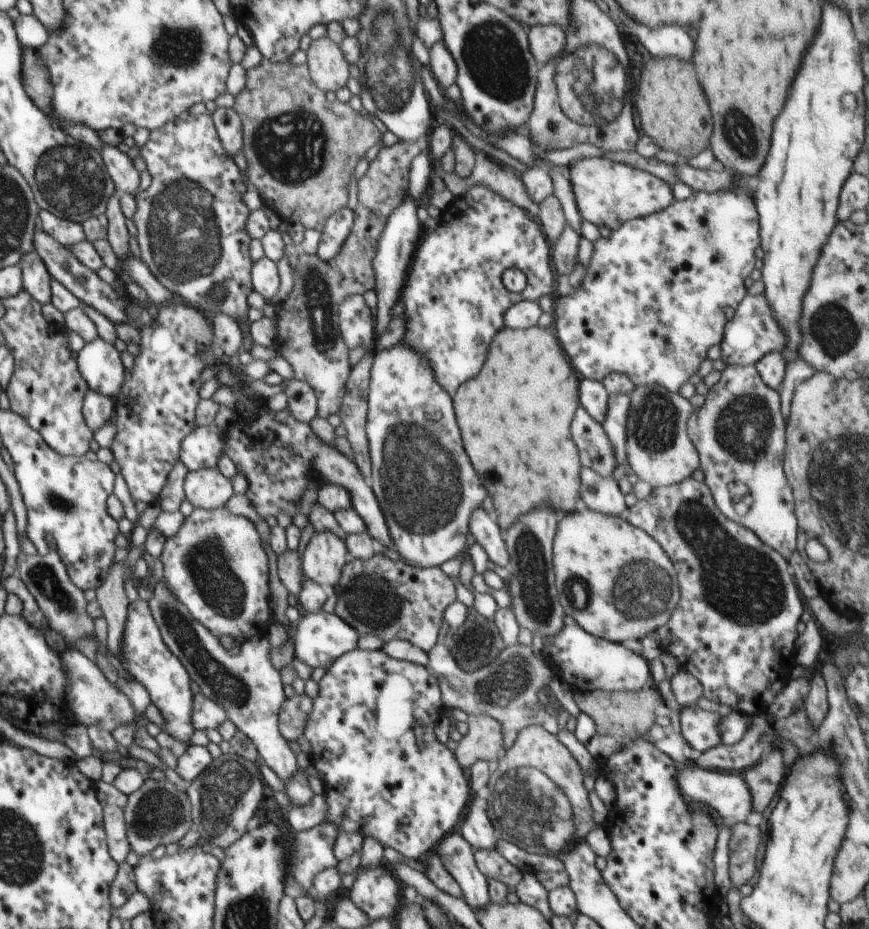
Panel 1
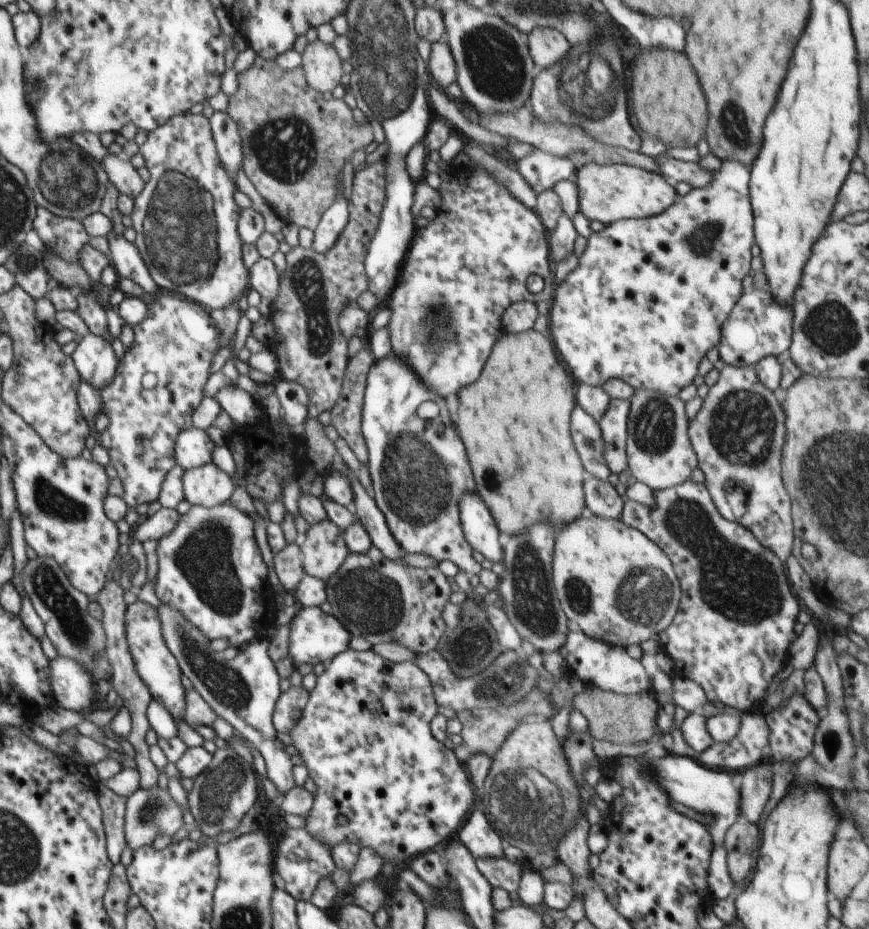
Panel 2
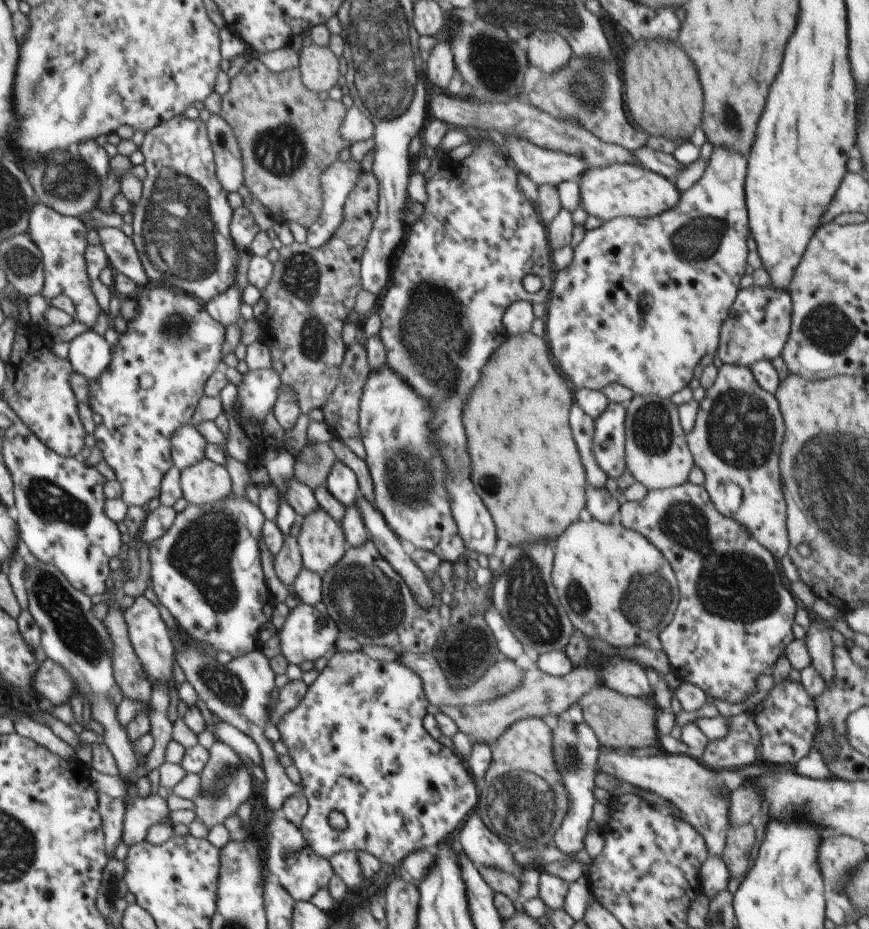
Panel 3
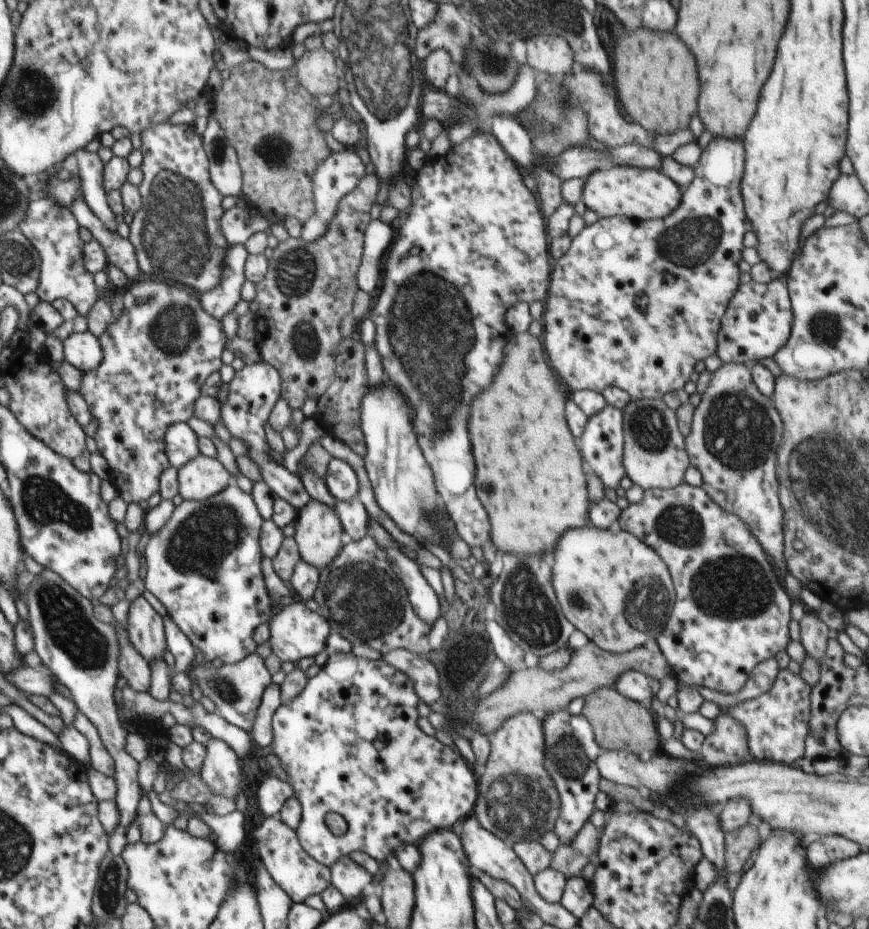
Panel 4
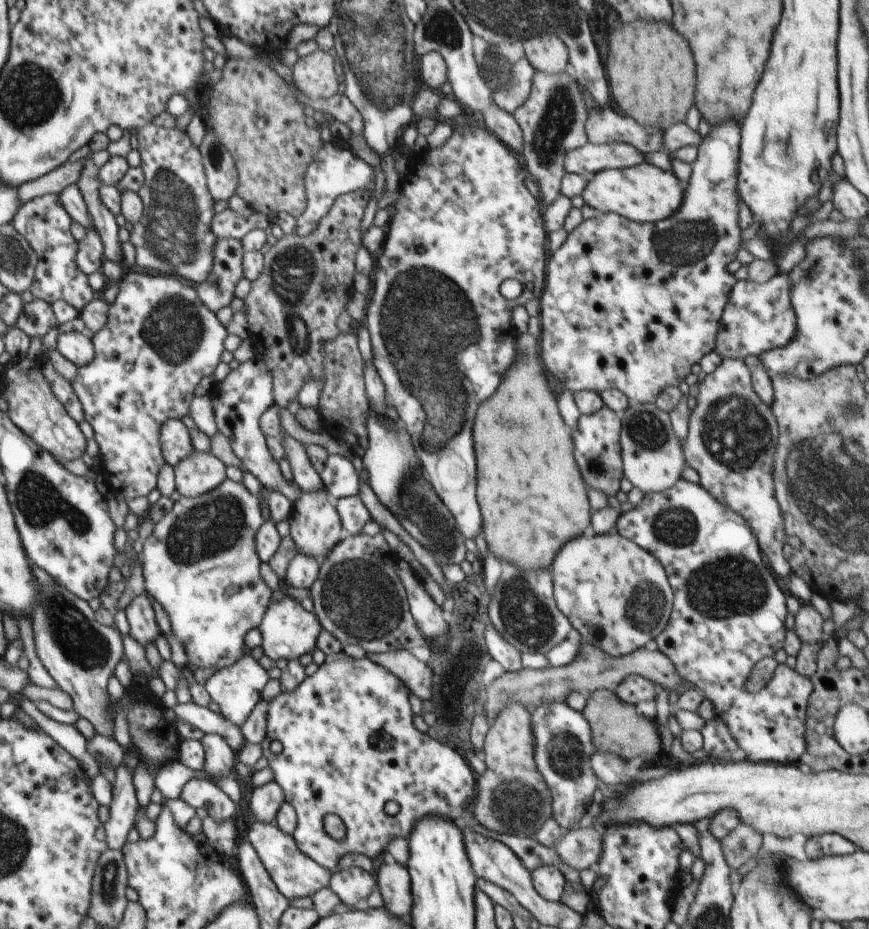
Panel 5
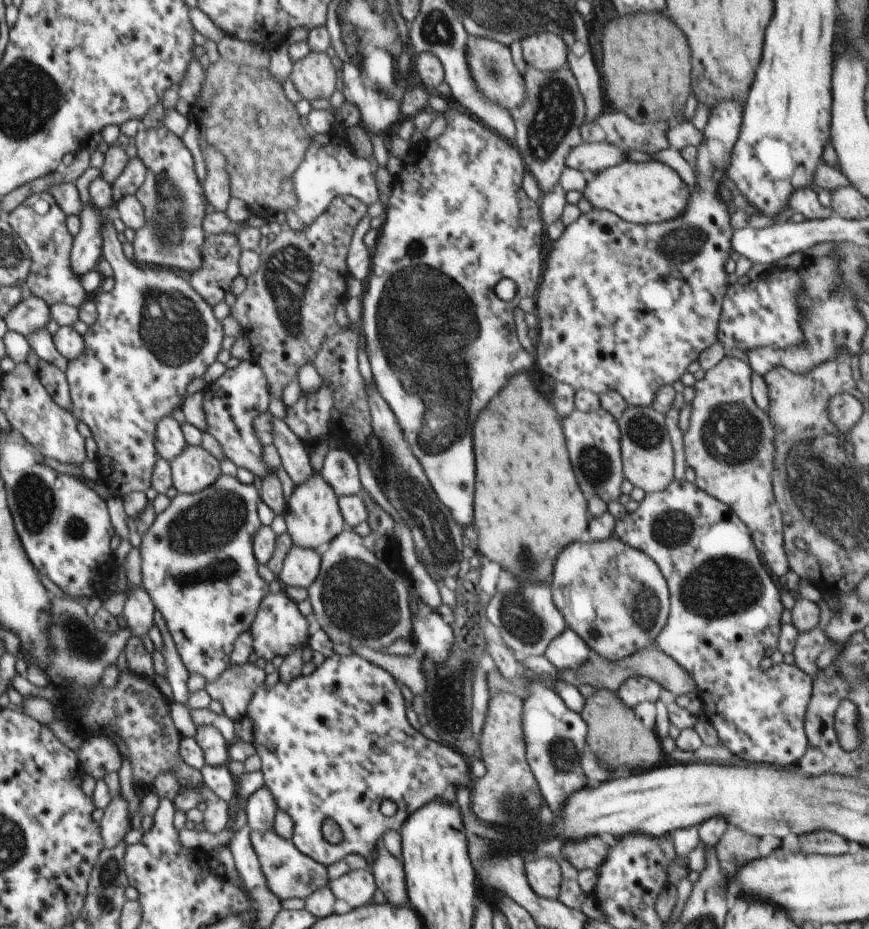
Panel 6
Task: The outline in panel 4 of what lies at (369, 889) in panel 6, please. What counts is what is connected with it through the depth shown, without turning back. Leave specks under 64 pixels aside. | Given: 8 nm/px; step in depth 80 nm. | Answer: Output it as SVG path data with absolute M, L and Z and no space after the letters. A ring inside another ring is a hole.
M340 858L329 867L331 871L331 885L340 890L346 902L358 896L363 896L364 888L373 882L370 875L362 866L358 866L348 858Z

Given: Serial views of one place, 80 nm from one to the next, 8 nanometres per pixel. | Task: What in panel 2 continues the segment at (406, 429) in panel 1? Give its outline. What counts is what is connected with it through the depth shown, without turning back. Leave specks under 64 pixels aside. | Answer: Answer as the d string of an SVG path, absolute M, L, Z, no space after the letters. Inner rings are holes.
M391 353L382 360L375 360L369 369L363 400L361 432L369 457L365 471L372 480L376 506L384 514L392 536L406 554L425 554L438 563L448 560L460 570L468 570L474 564L473 550L462 532L456 503L464 492L476 492L476 482L472 482L472 470L468 468L464 444L450 422L450 414L446 416L444 398L436 392L430 392L422 380L418 380L416 372ZM424 400L438 404L440 420L422 420L416 414L420 402Z

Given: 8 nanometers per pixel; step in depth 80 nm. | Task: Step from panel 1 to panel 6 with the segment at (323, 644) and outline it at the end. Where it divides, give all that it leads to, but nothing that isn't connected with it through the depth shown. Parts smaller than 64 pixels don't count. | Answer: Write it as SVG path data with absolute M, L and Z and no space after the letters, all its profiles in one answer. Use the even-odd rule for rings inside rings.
M282 592L278 594L266 594L258 606L258 612L254 616L254 622L250 624L250 634L254 640L253 652L258 658L272 661L275 656L288 656L290 652L307 645L309 640L308 620L302 616L297 604Z

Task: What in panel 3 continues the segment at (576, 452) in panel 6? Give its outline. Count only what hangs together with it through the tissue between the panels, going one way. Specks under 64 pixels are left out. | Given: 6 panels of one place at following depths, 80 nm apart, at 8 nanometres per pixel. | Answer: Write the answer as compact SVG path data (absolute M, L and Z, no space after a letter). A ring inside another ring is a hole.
M618 402L608 407L594 419L592 454L596 464L604 470L606 478L618 479L627 469L625 466L626 409Z

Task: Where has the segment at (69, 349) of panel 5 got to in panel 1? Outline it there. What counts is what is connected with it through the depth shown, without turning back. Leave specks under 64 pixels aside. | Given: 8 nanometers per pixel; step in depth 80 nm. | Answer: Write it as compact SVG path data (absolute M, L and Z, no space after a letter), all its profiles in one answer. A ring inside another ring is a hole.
M100 337L86 342L76 362L89 389L110 398L120 392L125 368L120 353L110 342Z

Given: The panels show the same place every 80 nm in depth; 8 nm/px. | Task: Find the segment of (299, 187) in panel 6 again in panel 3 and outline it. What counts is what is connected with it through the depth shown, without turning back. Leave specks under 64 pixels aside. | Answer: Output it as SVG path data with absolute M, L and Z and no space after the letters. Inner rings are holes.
M350 158L347 161L337 159L322 172L322 211L315 225L307 229L306 243L311 248L324 246L342 224L344 202L354 190L362 171L360 162Z

